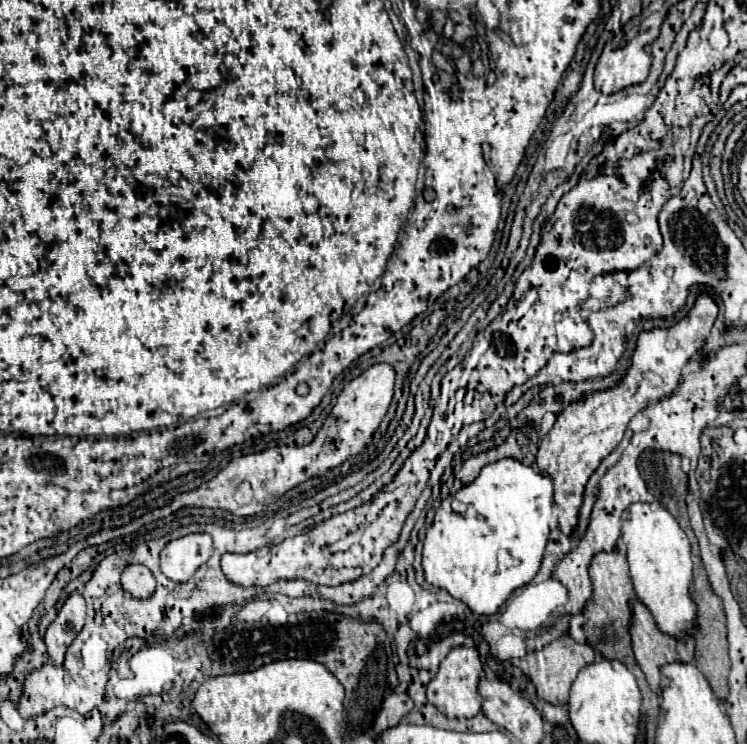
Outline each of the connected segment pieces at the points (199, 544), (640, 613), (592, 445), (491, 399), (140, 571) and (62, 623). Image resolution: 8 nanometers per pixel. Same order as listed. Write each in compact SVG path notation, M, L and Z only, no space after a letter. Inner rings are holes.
M193 533L175 539L161 551L161 571L177 583L189 581L195 571L213 555L213 541L207 533Z
M635 603L633 605L633 617L631 617L631 639L633 639L633 651L635 651L635 659L639 663L639 667L643 669L649 687L661 695L661 687L659 687L659 679L661 679L661 667L667 665L671 661L671 653L673 653L673 661L677 663L691 663L695 657L695 641L687 639L687 643L679 643L673 637L667 637L665 633L661 633L649 613L649 609L643 603Z
M699 295L695 307L683 321L677 321L669 329L653 329L639 335L629 373L617 387L571 403L561 415L557 415L553 429L541 439L537 465L539 471L553 481L555 505L559 509L559 527L565 535L571 535L577 527L583 491L589 477L595 473L599 463L619 445L629 419L641 409L669 397L677 389L681 369L701 349L715 323L715 317L717 305L713 299L709 295Z
M585 173L579 183L561 197L555 213L543 225L541 245L535 251L531 267L517 279L515 293L509 299L505 313L477 335L471 351L463 359L463 365L457 365L442 379L427 435L421 447L405 461L403 469L397 473L399 477L409 473L425 475L425 471L430 476L438 456L454 437L452 431L447 433L442 429L446 424L449 398L456 391L463 391L459 393L459 397L463 397L459 401L459 409L457 405L453 409L453 413L461 411L461 423L467 425L487 419L495 407L503 403L505 393L523 385L529 377L541 371L553 353L569 353L591 345L593 331L579 315L579 305L587 299L587 287L595 275L639 269L661 251L663 239L657 217L675 191L657 175L649 189L641 193L639 199L631 201L621 195L623 183L613 175L609 179L611 185L585 185L585 181L591 181ZM457 367L459 373L453 375Z
M129 565L121 577L123 589L135 599L147 599L155 591L155 577L145 565Z
M71 593L65 605L61 607L57 619L49 625L45 633L47 653L53 665L63 665L63 657L67 647L73 643L75 635L83 629L85 619L85 599L79 593Z

